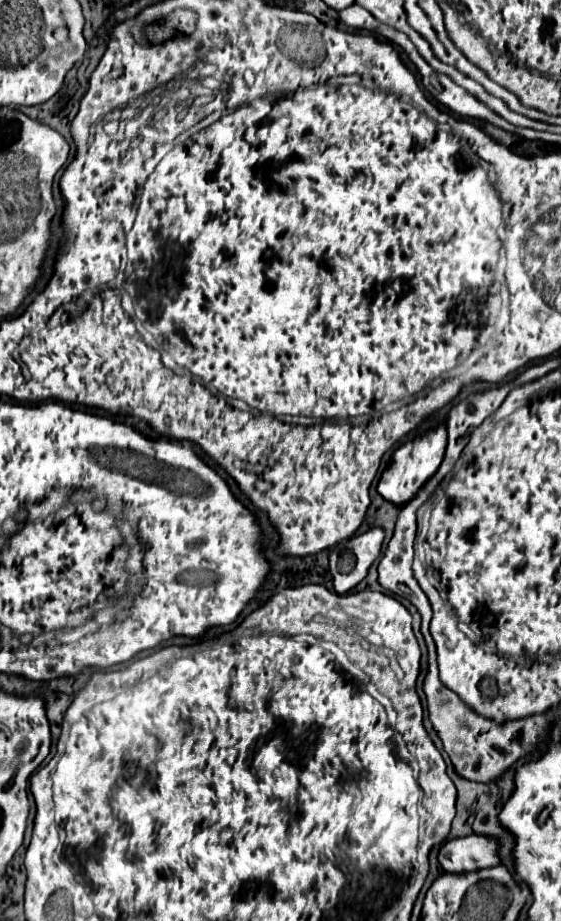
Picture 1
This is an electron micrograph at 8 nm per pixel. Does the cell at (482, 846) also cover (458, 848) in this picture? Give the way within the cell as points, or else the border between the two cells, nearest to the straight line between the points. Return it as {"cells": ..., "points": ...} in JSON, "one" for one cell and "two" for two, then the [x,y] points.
{"cells":"one","points":[[470,848]]}

